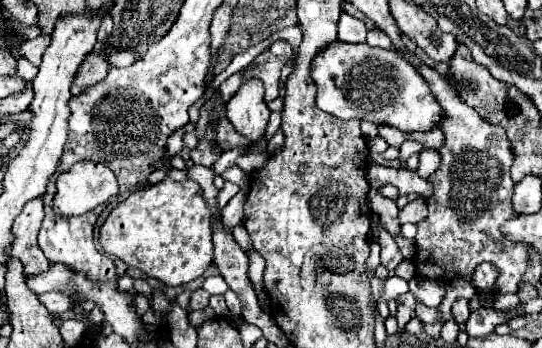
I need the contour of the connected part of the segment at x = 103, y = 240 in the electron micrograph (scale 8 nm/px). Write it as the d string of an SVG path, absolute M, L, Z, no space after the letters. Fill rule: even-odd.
M167 177L155 185L147 185L143 189L133 191L125 201L121 201L101 225L99 243L109 255L119 257L129 267L143 271L147 277L155 277L165 285L183 285L201 277L209 269L213 261L211 235L211 213L205 205L201 185L193 179L177 183L171 177Z

